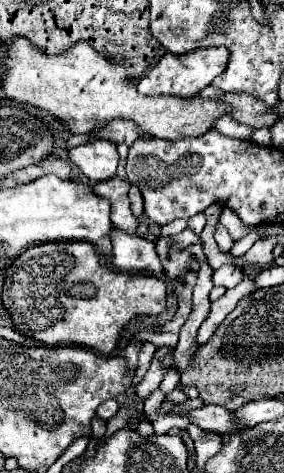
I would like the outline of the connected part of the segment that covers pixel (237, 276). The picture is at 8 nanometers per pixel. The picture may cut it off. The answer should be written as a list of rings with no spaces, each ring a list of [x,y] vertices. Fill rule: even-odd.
[[[219,267],[213,271],[213,285],[233,289],[237,283],[243,281],[243,271],[237,267]]]

